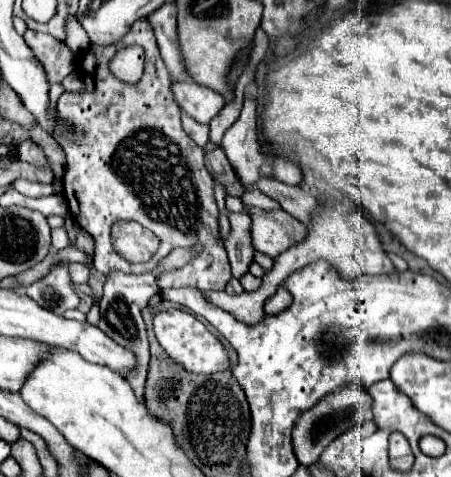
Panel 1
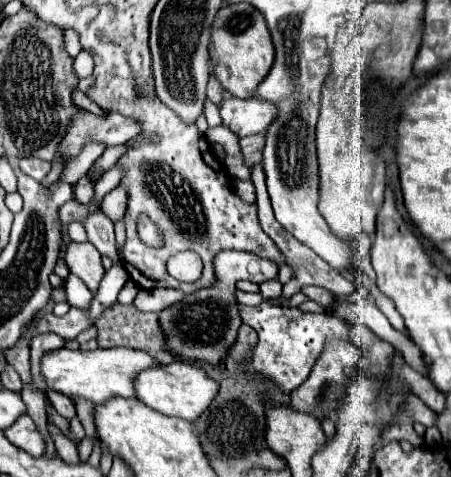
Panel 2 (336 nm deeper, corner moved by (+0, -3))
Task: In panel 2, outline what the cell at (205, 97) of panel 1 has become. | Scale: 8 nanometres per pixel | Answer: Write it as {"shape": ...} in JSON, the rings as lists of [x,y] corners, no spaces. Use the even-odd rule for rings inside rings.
{"shape":[[[226,99],[220,105],[222,123],[234,131],[238,137],[262,133],[274,123],[278,109],[272,101],[264,99]]]}

